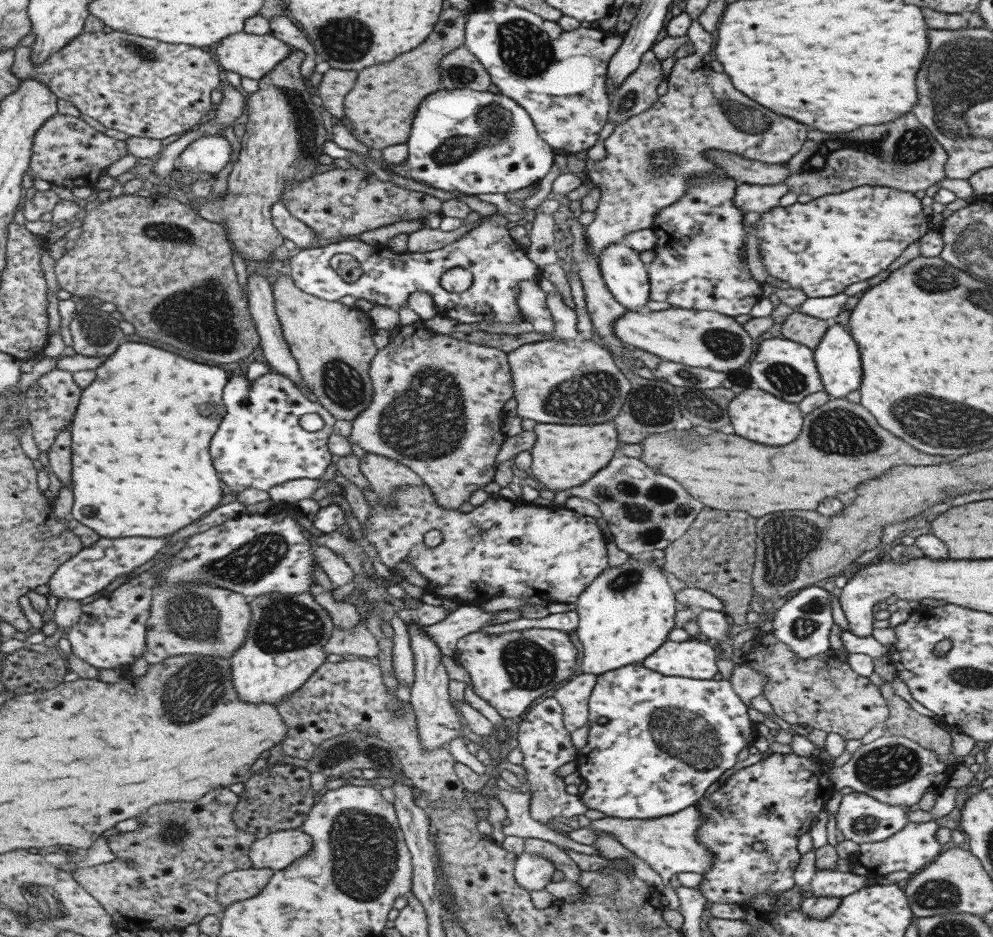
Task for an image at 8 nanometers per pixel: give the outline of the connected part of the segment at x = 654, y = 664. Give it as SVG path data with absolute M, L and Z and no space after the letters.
M667 639L660 647L657 647L640 665L649 670L660 672L665 676L693 677L694 680L710 680L717 672L715 662L719 660L713 647L703 641L689 640L670 641Z

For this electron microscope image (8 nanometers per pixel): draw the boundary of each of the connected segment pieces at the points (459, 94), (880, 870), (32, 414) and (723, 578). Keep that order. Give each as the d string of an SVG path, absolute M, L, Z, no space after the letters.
M439 89L431 94L425 96L423 100L418 104L412 123L410 126L410 133L408 134L407 140L404 142L407 145L408 153L407 158L402 164L386 164L387 168L396 172L399 176L409 178L415 182L420 182L427 186L438 188L441 190L453 192L462 192L462 194L476 195L476 194L505 194L525 188L526 186L538 183L547 172L549 168L553 166L553 150L541 137L537 134L536 128L533 126L530 116L527 111L520 105L517 104L513 99L508 96L503 96L501 93L490 93L489 91L479 92L476 90L469 89Z
M934 821L915 824L905 824L901 831L892 836L873 843L861 843L857 852L853 852L848 858L851 864L851 872L858 876L866 876L871 879L880 879L889 872L905 870L909 875L914 875L925 865L928 865L941 852L941 843L935 840L935 832L939 830L939 824Z
M55 369L38 378L25 394L28 406L29 424L33 430L33 438L39 450L49 453L56 444L56 438L62 434L75 419L80 406L83 388L76 383L74 372Z
M703 507L679 539L664 548L661 569L677 580L682 580L687 587L695 587L714 594L722 602L722 612L731 617L732 624L745 624L749 601L752 596L752 566L755 550L755 517L746 512L725 512L723 510Z

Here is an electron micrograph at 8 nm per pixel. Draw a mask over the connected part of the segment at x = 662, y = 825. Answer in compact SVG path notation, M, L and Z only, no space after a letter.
M692 805L669 816L647 820L605 817L589 822L589 827L613 835L625 850L633 852L637 858L644 860L651 870L657 872L665 884L661 891L662 904L666 909L678 910L677 895L667 884L669 877L680 872L696 872L702 876L712 863L712 856L708 852L708 848L696 840L697 830L701 824L703 824L703 819L701 819L696 807Z

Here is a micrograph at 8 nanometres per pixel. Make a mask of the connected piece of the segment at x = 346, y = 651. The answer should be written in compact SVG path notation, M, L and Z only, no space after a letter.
M360 622L352 628L334 628L324 644L325 654L338 654L344 658L376 656L379 652L375 637Z

